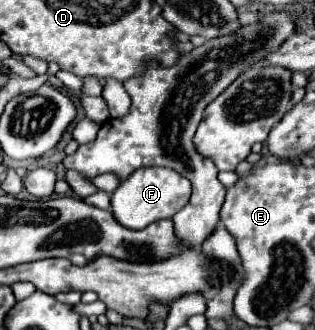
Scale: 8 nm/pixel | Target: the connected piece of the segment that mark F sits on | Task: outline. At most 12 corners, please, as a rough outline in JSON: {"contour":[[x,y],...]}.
{"contour":[[166,167],[136,169],[112,193],[114,219],[144,229],[190,199]]}

